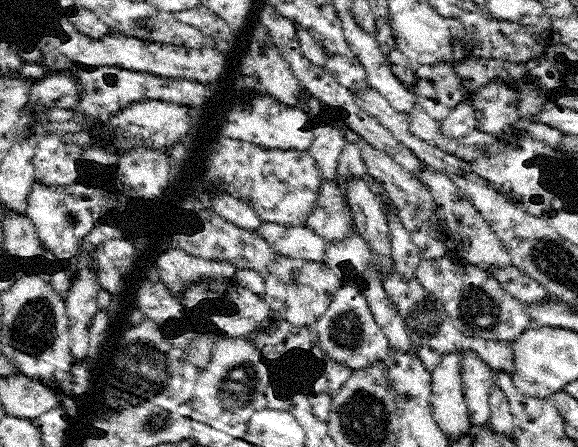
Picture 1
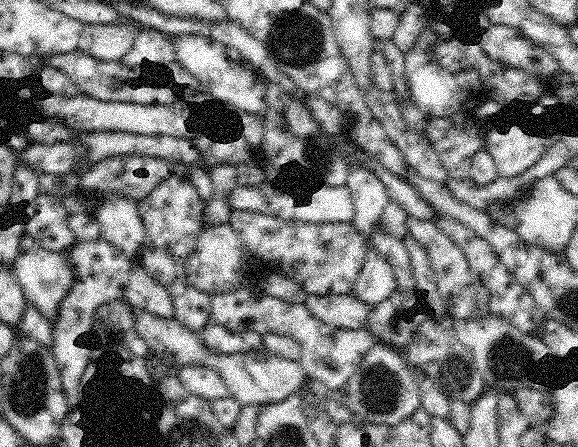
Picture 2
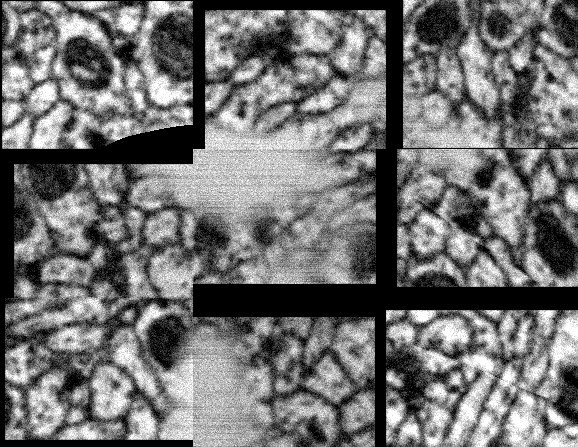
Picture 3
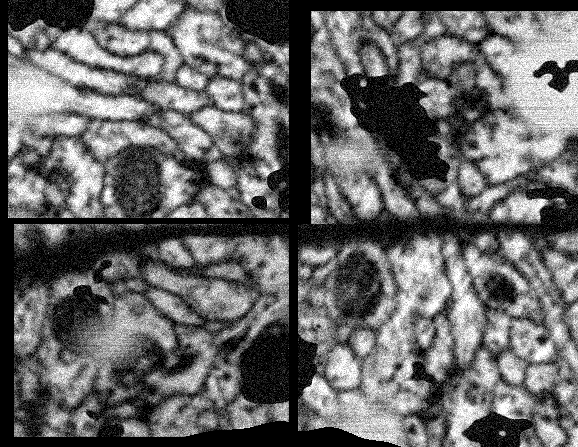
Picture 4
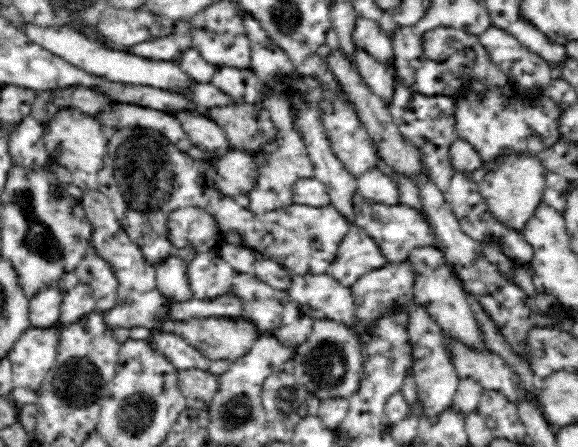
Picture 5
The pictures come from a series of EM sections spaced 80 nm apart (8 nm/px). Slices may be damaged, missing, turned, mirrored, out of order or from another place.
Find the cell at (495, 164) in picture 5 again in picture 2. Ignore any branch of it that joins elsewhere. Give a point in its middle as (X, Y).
(543, 213)

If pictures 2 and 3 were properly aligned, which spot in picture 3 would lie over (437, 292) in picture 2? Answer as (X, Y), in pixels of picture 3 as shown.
(275, 407)

